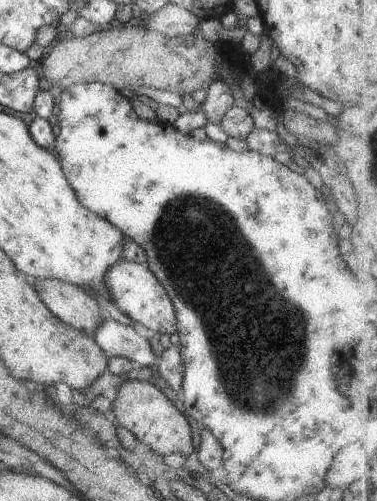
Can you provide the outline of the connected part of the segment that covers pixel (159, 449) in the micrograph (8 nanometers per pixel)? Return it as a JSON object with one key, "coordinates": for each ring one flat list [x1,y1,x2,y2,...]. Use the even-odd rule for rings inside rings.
{"coordinates":[[129,379,117,389,117,392,118,397,111,405,117,425,131,431,137,441,147,445,162,458,167,453,181,453,185,458,189,453,193,453,189,421,157,385,149,381,143,383,139,379]]}

